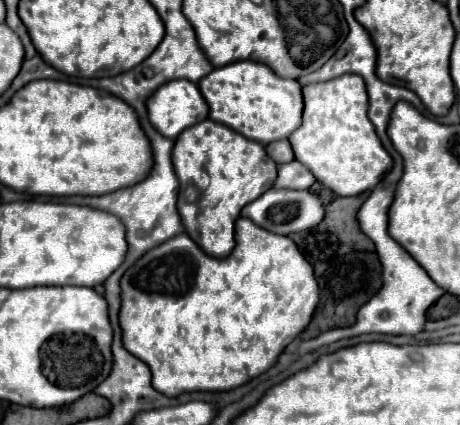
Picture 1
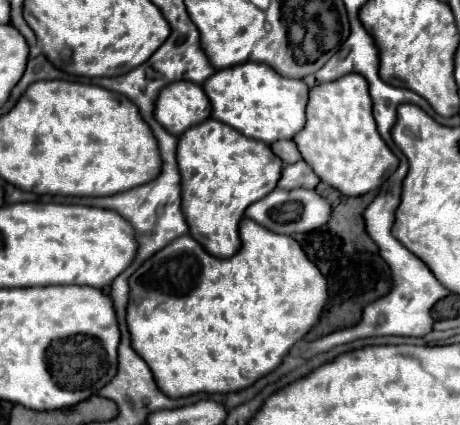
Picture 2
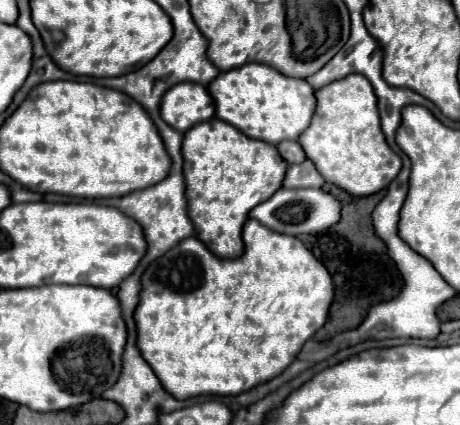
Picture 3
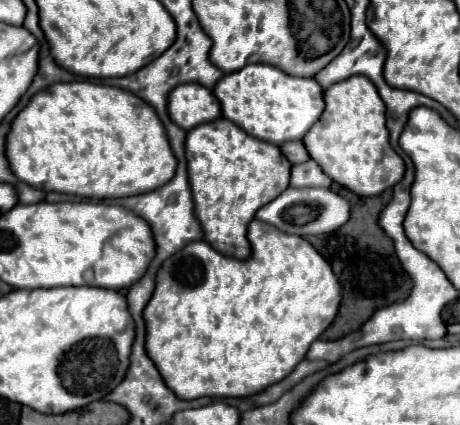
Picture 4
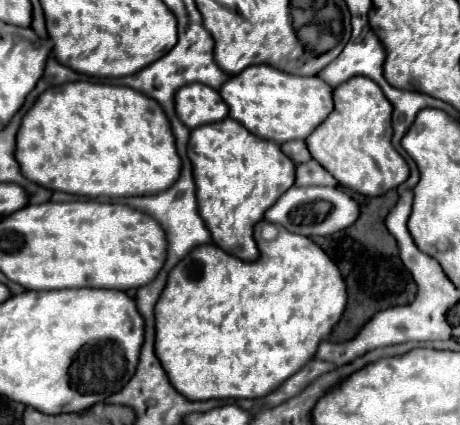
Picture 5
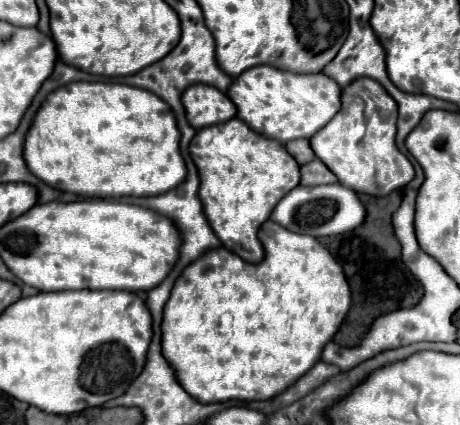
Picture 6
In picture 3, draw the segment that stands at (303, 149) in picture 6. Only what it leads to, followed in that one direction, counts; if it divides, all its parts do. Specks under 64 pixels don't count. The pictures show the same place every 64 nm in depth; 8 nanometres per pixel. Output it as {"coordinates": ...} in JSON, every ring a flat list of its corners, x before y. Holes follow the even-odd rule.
{"coordinates":[[284,140,278,144,278,152,280,156,288,162,288,164,298,164,306,160,306,154,302,150,302,146,296,140]]}

